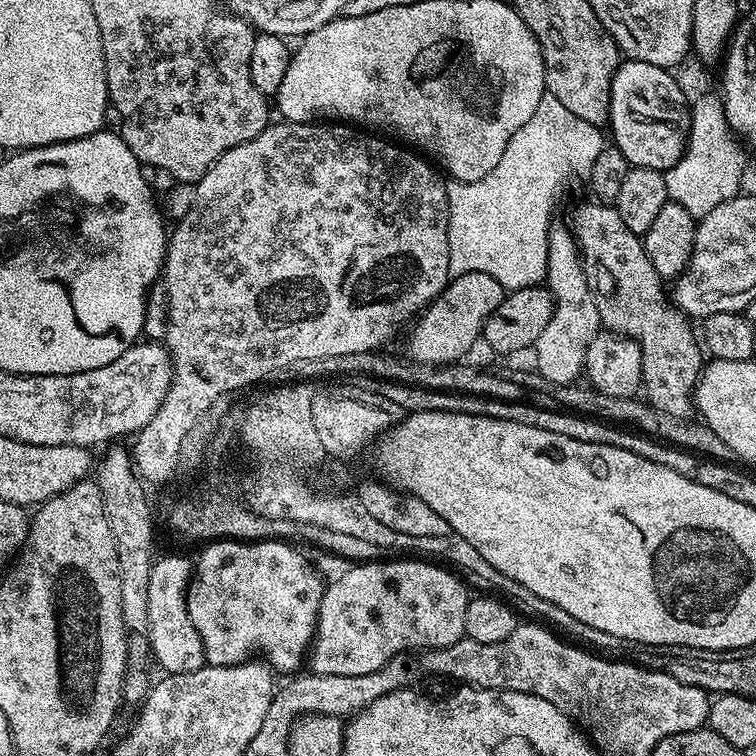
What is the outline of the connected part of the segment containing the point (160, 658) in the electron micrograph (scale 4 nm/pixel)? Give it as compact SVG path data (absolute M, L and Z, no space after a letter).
M164 556L153 563L150 587L146 594L146 622L152 658L168 674L190 674L205 667L202 638L194 630L188 613L188 590L194 575L194 564L184 556Z

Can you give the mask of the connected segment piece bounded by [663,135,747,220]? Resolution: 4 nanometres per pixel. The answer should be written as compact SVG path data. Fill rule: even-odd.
M688 135L682 158L663 173L671 201L685 206L697 220L705 217L715 206L739 195L746 157L744 150L736 148L692 148Z

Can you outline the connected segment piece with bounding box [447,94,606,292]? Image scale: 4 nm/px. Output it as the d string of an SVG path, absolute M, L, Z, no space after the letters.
M545 94L538 102L538 107L534 110L534 115L511 136L510 142L506 142L506 151L502 154L502 159L498 161L498 166L494 166L494 170L490 170L490 174L486 174L486 178L478 178L478 182L466 182L465 184L460 180L452 180L451 183L447 185L449 277L470 274L471 272L490 274L490 278L498 281L508 292L517 292L520 288L534 288L543 285L548 279L548 275L546 274L546 266L548 265L548 231L552 229L554 223L552 207L556 204L556 191L558 191L571 176L587 178L590 170L594 170L594 162L598 159L598 154L602 154L602 150L606 147L605 133L603 136L600 132L603 131L601 131L597 125L586 122L574 114L570 114L570 110L566 110L566 106L562 106L562 102L558 102L558 98Z

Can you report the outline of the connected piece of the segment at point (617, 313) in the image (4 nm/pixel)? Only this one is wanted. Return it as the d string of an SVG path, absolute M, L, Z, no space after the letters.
M608 202L591 203L577 206L570 227L572 235L576 237L576 244L580 247L586 282L590 286L590 294L594 298L601 325L609 332L629 336L642 350L642 392L648 403L671 416L691 417L694 412L696 383L699 382L706 363L701 341L697 333L696 336L692 333L693 321L676 307L666 288L664 292L665 281L658 274L658 270L654 270L654 262L650 262L646 254L643 239L626 226L619 210Z

